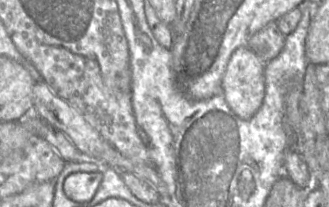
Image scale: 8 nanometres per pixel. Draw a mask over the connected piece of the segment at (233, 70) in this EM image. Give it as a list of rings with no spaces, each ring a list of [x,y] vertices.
[[[239,47],[229,59],[221,86],[221,95],[233,113],[241,119],[251,118],[261,107],[265,96],[264,64],[250,49]]]

